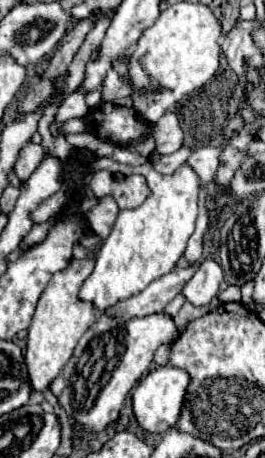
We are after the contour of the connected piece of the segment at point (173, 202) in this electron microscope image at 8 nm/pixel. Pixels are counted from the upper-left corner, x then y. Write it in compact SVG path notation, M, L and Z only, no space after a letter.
M104 157L95 158L91 166L96 172L107 170L112 174L121 172L125 176L142 174L151 190L149 198L141 206L119 212L111 234L101 244L91 276L81 286L79 298L93 302L93 306L99 310L105 310L121 298L139 294L141 290L145 290L145 286L149 286L149 282L161 278L177 266L177 260L183 256L187 240L195 230L199 176L189 164L183 164L169 176L155 171L149 163L130 166Z

